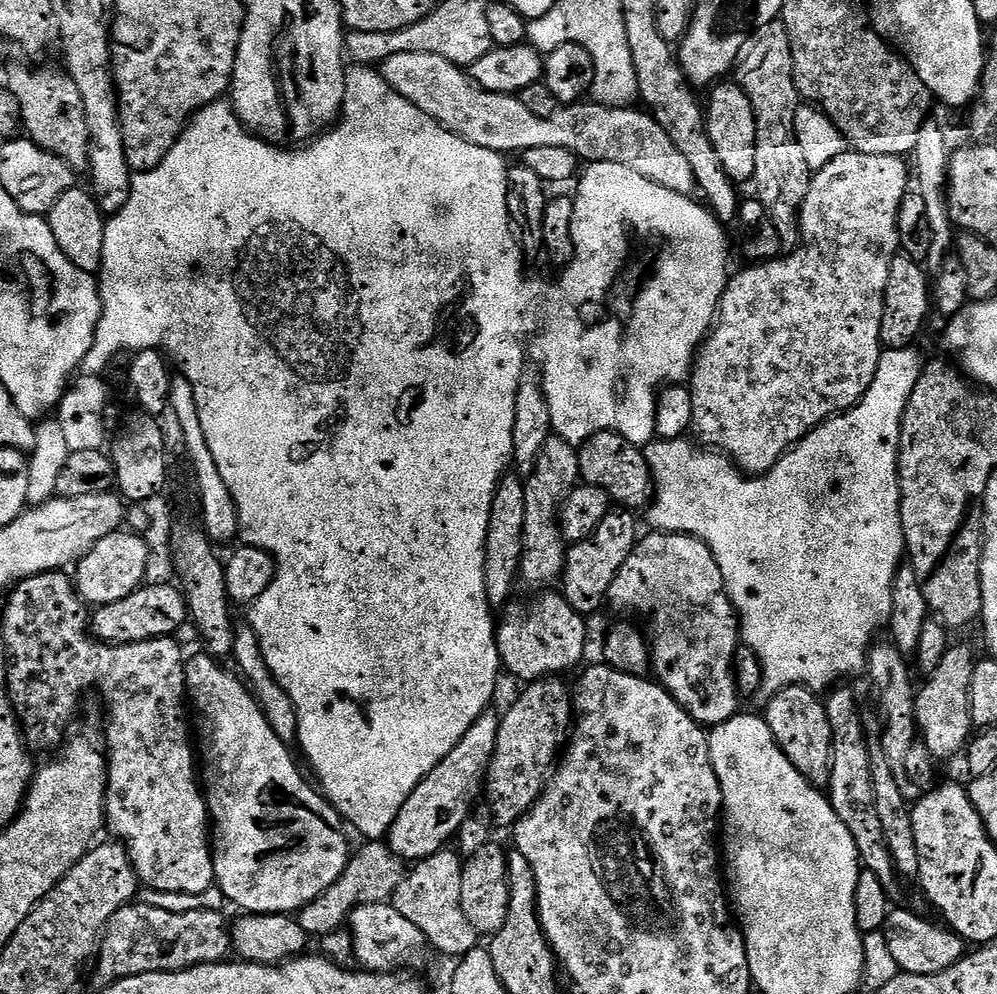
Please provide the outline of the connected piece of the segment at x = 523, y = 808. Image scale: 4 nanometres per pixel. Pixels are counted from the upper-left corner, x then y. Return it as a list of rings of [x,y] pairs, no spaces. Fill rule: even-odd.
[[[545,678],[534,680],[528,688],[500,716],[496,749],[488,766],[488,774],[484,777],[482,789],[483,803],[488,803],[492,811],[491,819],[505,830],[511,829],[534,806],[534,802],[544,792],[544,785],[550,779],[550,773],[558,760],[562,745],[569,739],[570,729],[574,724],[574,692],[571,687],[563,684],[560,678]]]

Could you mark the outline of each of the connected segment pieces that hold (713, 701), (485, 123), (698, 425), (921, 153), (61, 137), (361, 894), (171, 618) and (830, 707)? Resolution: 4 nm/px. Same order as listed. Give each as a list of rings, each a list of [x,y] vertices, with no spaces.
[[[655,530],[649,531],[647,534],[649,536],[645,540],[644,537],[637,539],[636,549],[630,554],[630,558],[626,558],[626,562],[622,562],[622,570],[618,570],[618,574],[608,591],[607,603],[610,608],[612,604],[612,608],[616,612],[633,612],[634,615],[648,620],[646,640],[650,645],[650,668],[651,671],[656,671],[655,679],[670,693],[674,702],[678,702],[678,706],[682,710],[686,710],[690,714],[690,718],[694,718],[696,723],[701,726],[715,726],[726,722],[730,717],[737,715],[739,708],[736,707],[742,703],[742,697],[736,690],[736,679],[732,673],[736,651],[742,647],[742,637],[740,635],[740,617],[736,614],[736,607],[733,606],[732,599],[728,597],[728,591],[722,578],[722,570],[718,570],[718,562],[714,562],[714,554],[710,550],[710,546],[706,546],[698,538]]]
[[[394,54],[379,65],[378,71],[395,92],[406,98],[406,102],[418,106],[422,114],[434,118],[443,128],[448,128],[454,135],[474,146],[482,146],[486,150],[501,154],[523,154],[526,150],[534,150],[534,146],[558,146],[562,150],[570,150],[584,162],[614,162],[618,166],[627,166],[629,170],[634,170],[634,174],[642,174],[642,178],[650,178],[650,182],[666,190],[674,190],[674,194],[692,196],[697,191],[694,172],[690,163],[686,162],[685,155],[674,146],[674,142],[658,121],[647,111],[639,112],[639,107],[611,108],[595,102],[577,102],[563,105],[557,112],[550,114],[550,118],[538,118],[530,114],[530,110],[526,110],[526,106],[522,106],[522,102],[515,95],[507,96],[482,90],[461,65],[438,54]]]
[[[851,150],[838,154],[838,158],[826,162],[826,166],[815,169],[812,173],[812,181],[798,217],[799,244],[795,250],[792,250],[797,252],[790,253],[788,257],[785,255],[783,258],[753,263],[745,272],[740,272],[737,276],[735,273],[729,279],[728,285],[724,287],[716,323],[712,331],[708,333],[708,339],[700,345],[700,351],[696,353],[690,373],[690,387],[694,402],[692,426],[695,435],[700,435],[698,440],[701,445],[723,450],[741,472],[763,474],[770,471],[788,453],[789,448],[796,445],[807,432],[813,432],[819,424],[823,424],[831,416],[839,416],[840,413],[848,411],[863,398],[866,390],[870,390],[882,351],[880,331],[886,298],[886,278],[890,278],[892,259],[897,256],[900,248],[896,215],[898,206],[902,206],[902,198],[910,191],[908,178],[910,182],[910,164],[903,156],[862,154]]]
[[[938,112],[931,113],[924,120],[922,128],[918,132],[915,150],[912,153],[912,168],[914,178],[918,180],[916,190],[922,194],[926,205],[926,218],[928,218],[931,232],[930,251],[924,261],[925,269],[932,274],[940,271],[954,244],[954,225],[949,218],[947,201],[948,162],[950,159],[950,147],[945,132],[942,130],[942,118]]]
[[[12,64],[8,68],[6,87],[20,107],[20,122],[27,139],[42,150],[62,158],[77,174],[88,171],[88,147],[90,130],[86,130],[86,110],[82,110],[82,94],[68,77],[63,67],[27,68],[24,64]]]
[[[364,842],[361,845],[357,852],[355,849],[354,855],[349,859],[346,870],[340,875],[338,882],[334,882],[330,890],[318,894],[314,902],[300,909],[298,919],[302,930],[306,930],[308,937],[328,936],[331,932],[338,931],[339,928],[343,929],[348,913],[353,912],[358,906],[391,901],[398,886],[404,881],[405,861],[393,854],[387,843]]]
[[[148,582],[133,590],[126,598],[118,598],[118,602],[99,605],[90,616],[92,635],[106,644],[133,644],[163,636],[175,637],[176,631],[183,624],[187,625],[190,617],[183,591],[175,583],[172,584]]]
[[[848,686],[833,687],[824,700],[826,718],[830,720],[830,734],[832,735],[832,761],[828,771],[826,795],[834,814],[838,814],[838,818],[842,818],[846,830],[850,830],[850,838],[854,838],[854,846],[860,855],[861,865],[878,878],[888,894],[892,894],[896,888],[898,873],[892,865],[888,848],[884,845],[882,821],[878,819],[878,806],[874,806],[874,782],[872,781],[874,759],[872,760],[871,754],[868,753],[868,740],[864,737],[864,720],[860,717],[860,708],[856,705],[856,696],[850,689],[844,687]]]

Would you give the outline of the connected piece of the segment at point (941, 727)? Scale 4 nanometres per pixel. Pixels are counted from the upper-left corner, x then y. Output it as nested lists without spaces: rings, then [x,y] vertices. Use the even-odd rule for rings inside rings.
[[[953,643],[948,652],[938,662],[938,666],[927,677],[924,689],[916,692],[916,726],[919,739],[922,741],[922,748],[925,748],[936,760],[948,760],[965,751],[974,729],[970,718],[970,678],[972,677],[972,665],[974,655],[964,644]]]

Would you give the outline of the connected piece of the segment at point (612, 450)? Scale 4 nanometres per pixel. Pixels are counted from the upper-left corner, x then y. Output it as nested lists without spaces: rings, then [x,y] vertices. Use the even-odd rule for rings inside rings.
[[[599,432],[584,441],[578,448],[580,454],[580,478],[583,483],[598,490],[606,490],[609,501],[616,500],[621,509],[644,510],[654,499],[652,471],[643,451],[616,432]]]

